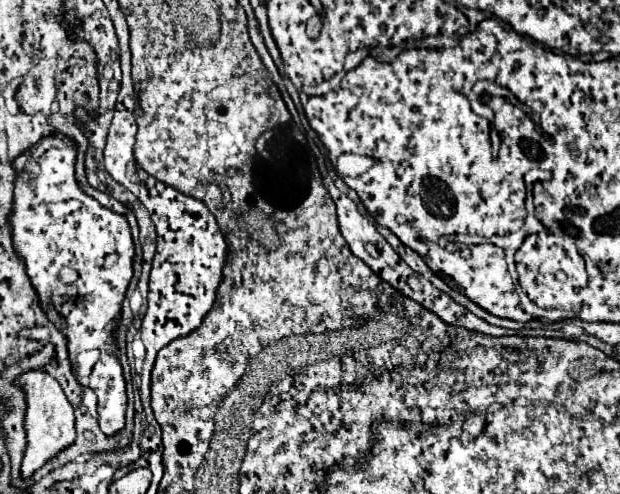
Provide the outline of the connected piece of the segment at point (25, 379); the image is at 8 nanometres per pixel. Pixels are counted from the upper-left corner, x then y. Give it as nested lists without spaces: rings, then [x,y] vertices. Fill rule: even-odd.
[[[41,370],[25,372],[17,378],[17,384],[27,392],[27,416],[25,416],[27,448],[21,464],[21,474],[23,478],[31,478],[31,474],[37,468],[41,468],[57,452],[75,442],[75,416],[73,416],[73,406],[69,404],[63,388],[47,372]]]

